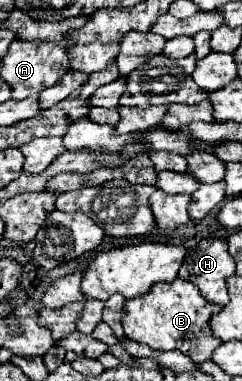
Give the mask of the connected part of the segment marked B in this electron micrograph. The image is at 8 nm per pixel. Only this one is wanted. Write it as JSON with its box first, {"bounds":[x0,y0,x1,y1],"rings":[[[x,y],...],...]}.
{"bounds":[123,277,223,363],"rings":[[[177,277],[173,283],[157,283],[151,289],[151,293],[143,297],[127,299],[123,329],[131,341],[145,343],[151,349],[161,349],[161,351],[177,349],[195,363],[203,363],[209,361],[211,353],[223,343],[213,335],[209,325],[211,315],[217,311],[219,305],[207,301],[193,283]]]}

